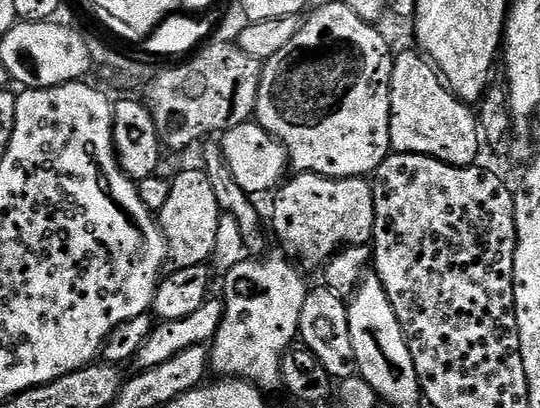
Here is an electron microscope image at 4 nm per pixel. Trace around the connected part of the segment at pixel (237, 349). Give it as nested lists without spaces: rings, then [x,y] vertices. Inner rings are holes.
[[[248,256],[241,264],[237,264],[232,270],[222,275],[223,319],[217,328],[215,337],[209,343],[210,369],[214,373],[215,370],[219,373],[216,375],[234,376],[239,380],[246,380],[264,392],[279,390],[283,385],[282,358],[299,338],[301,308],[305,308],[305,296],[309,289],[309,283],[303,279],[302,272],[304,271],[290,257],[269,257]]]

